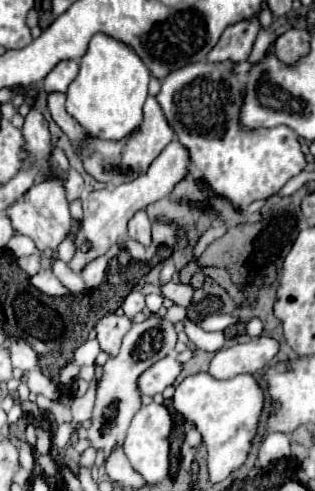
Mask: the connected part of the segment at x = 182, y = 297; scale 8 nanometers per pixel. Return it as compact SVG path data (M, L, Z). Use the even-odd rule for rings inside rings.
M169 281L169 283L159 285L159 289L161 289L165 299L169 299L171 303L177 303L181 307L189 307L191 301L193 301L193 293L195 293L191 283L173 283L173 281Z

